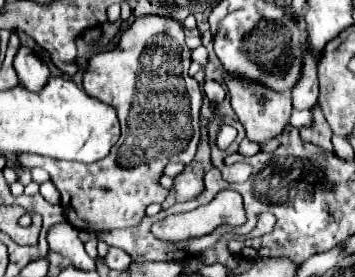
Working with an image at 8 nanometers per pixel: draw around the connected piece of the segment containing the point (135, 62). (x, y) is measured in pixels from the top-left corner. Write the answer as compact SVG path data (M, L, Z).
M145 16L135 20L117 40L113 50L99 52L89 58L87 70L83 74L85 92L105 104L111 104L117 110L121 124L121 138L111 148L109 156L95 164L67 164L49 156L39 154L17 154L21 166L41 166L49 172L51 182L61 194L61 206L69 224L77 230L87 232L105 232L115 228L131 228L141 222L145 216L145 208L153 202L163 202L167 190L157 184L161 170L167 162L183 162L189 164L195 156L201 126L199 126L199 108L203 100L203 92L199 84L189 76L191 52L185 44L183 26L171 18Z

